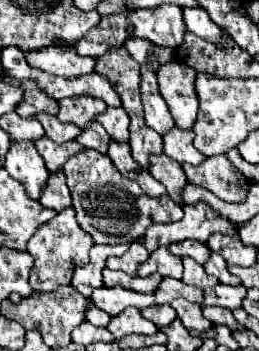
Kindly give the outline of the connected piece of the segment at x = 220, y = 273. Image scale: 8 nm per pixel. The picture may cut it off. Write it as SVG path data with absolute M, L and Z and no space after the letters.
M210 254L210 260L204 264L204 270L208 272L208 274L212 274L212 276L216 276L222 284L230 284L230 286L238 286L238 284L242 284L240 280L238 280L238 276L232 276L230 272L228 272L228 264L222 260L222 256L218 256L218 254Z

